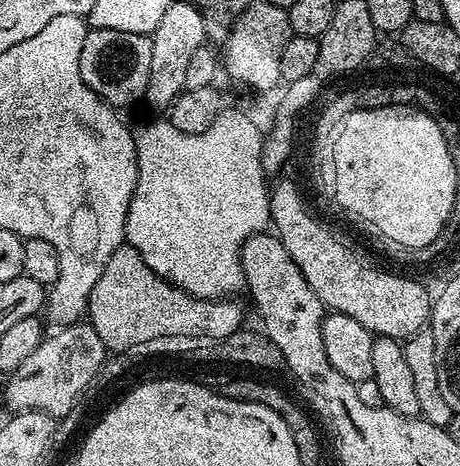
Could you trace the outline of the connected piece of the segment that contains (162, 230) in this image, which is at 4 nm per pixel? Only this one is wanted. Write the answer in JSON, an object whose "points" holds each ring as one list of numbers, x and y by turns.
{"points":[[224,107,221,113,218,115,214,123,211,124,206,131,202,134,186,134,185,131,180,131,177,127,174,127,168,119,162,119,162,121,152,121,149,125,144,125,139,130,135,130,134,136,136,138,136,162,138,163,138,183,134,187,134,195,130,199,130,207,128,208,128,214,126,215,126,227,124,228,124,236,126,238,127,244,134,247,134,251,138,251,138,255,142,255,142,259,146,259,146,267,150,267,150,271,154,271,161,279,164,281,169,281,175,289,181,289,186,291,190,295,195,297,201,297,207,301,218,301,221,299,231,298,236,295,236,292,241,292,244,289,244,272,242,271,242,263,240,262,240,249,246,243,246,239,250,239,250,235,255,233,265,232,270,225,270,203,268,202,268,194,270,192,268,188,268,182,266,180,265,171,262,167,262,147,264,146,265,134,260,132,258,127,254,127,254,122,247,111,243,108,240,109,230,109,230,107]]}

